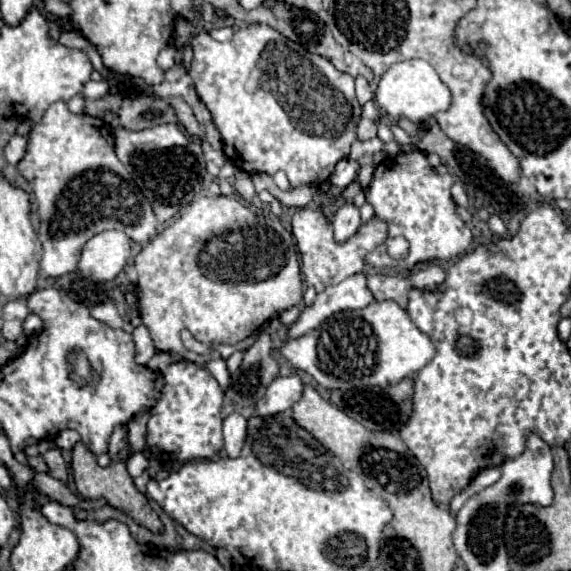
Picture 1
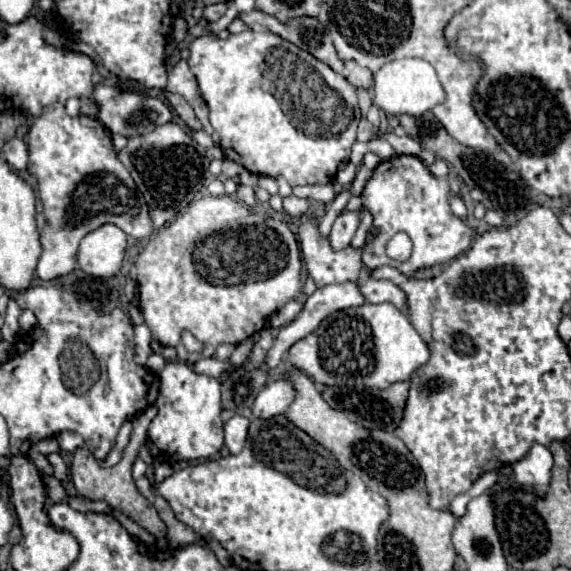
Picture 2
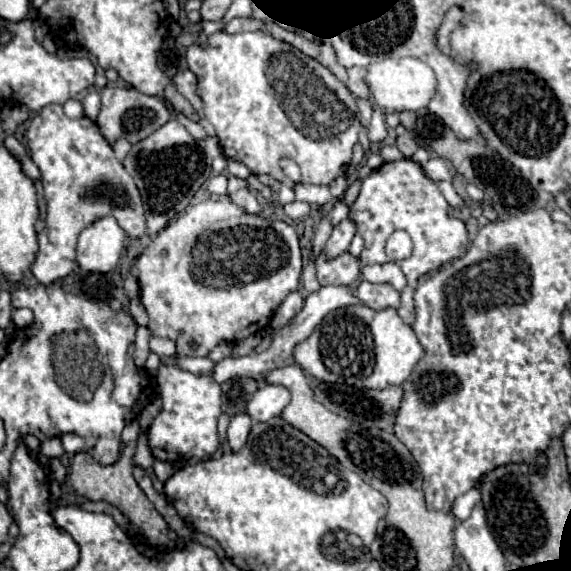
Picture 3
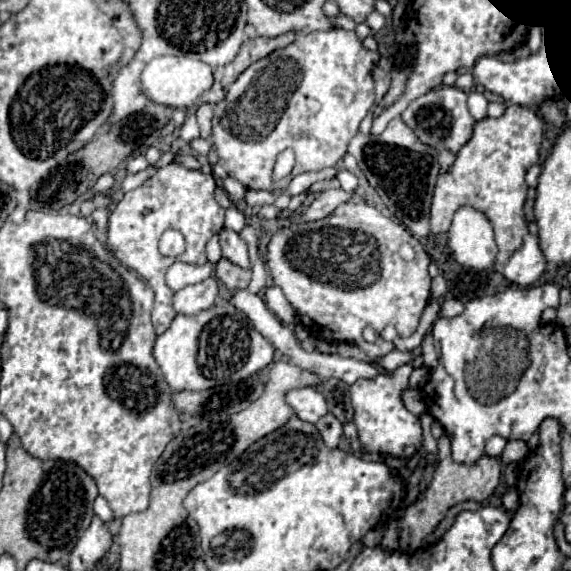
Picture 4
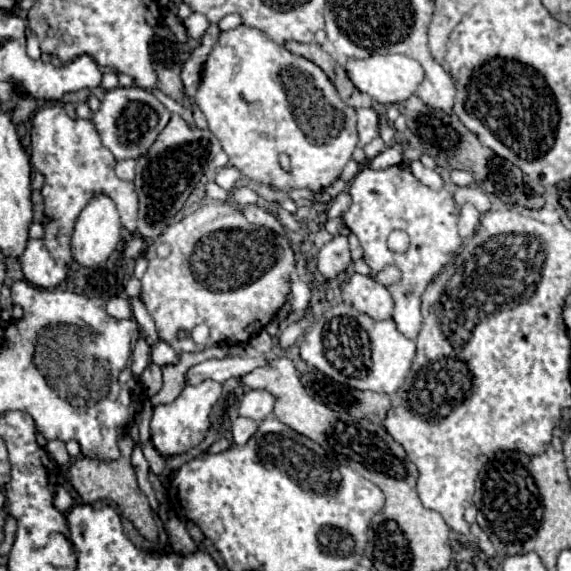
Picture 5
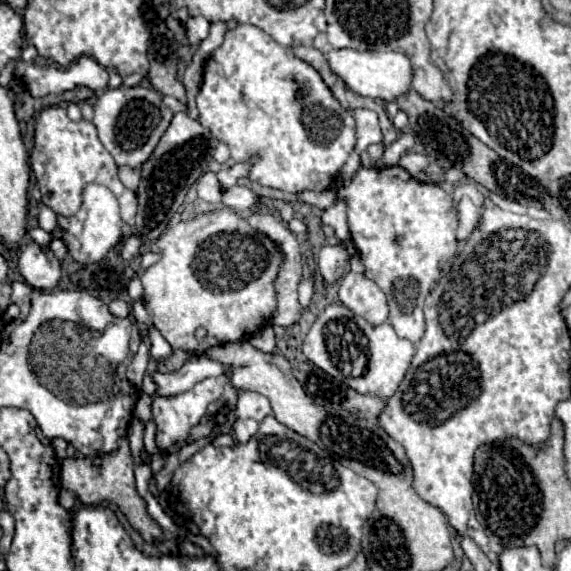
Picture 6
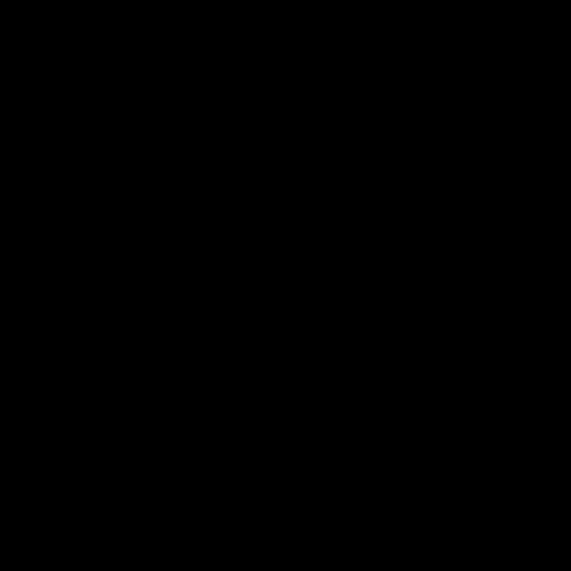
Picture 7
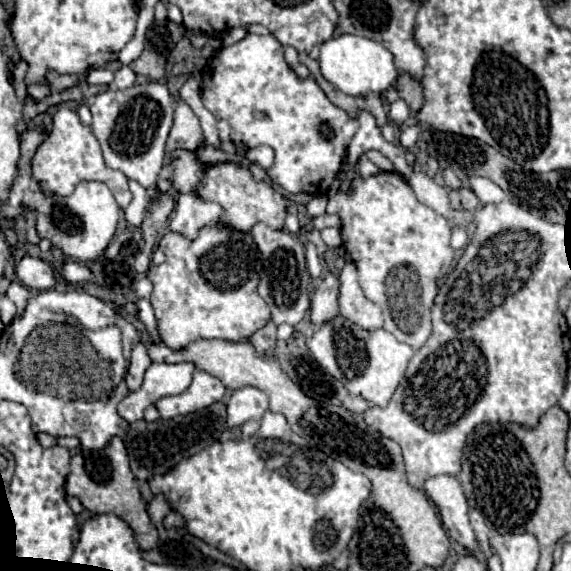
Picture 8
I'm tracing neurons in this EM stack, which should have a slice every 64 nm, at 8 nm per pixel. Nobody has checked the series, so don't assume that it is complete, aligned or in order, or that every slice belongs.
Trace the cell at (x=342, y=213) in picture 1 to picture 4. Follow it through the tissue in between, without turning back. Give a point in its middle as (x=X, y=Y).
(x=232, y=248)

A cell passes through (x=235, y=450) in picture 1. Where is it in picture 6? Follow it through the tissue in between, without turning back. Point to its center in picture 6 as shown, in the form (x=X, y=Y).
(x=243, y=429)

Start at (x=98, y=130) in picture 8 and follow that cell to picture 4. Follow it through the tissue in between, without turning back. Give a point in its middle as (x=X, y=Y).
(x=440, y=119)

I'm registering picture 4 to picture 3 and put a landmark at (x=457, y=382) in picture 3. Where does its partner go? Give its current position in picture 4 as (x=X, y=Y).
(x=113, y=382)

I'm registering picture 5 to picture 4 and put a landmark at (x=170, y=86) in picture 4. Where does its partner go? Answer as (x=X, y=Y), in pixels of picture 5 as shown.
(x=400, y=86)

